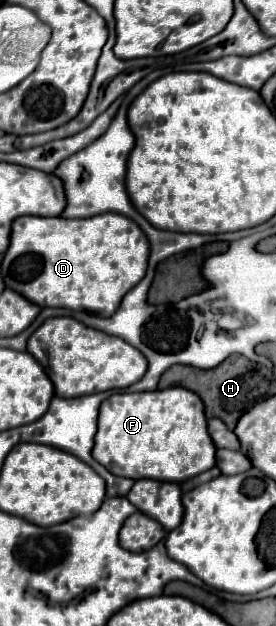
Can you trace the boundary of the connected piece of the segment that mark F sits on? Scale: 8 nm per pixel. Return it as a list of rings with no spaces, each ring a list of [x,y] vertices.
[[[187,388],[123,392],[103,400],[93,458],[125,478],[185,482],[215,466],[215,444],[207,432],[203,400]]]

